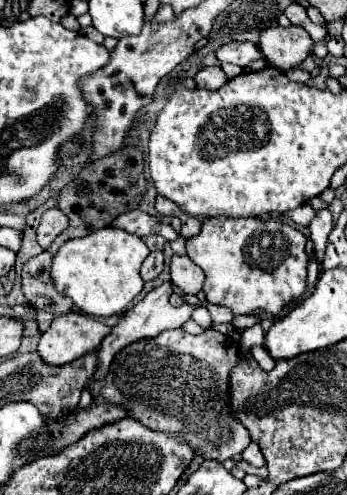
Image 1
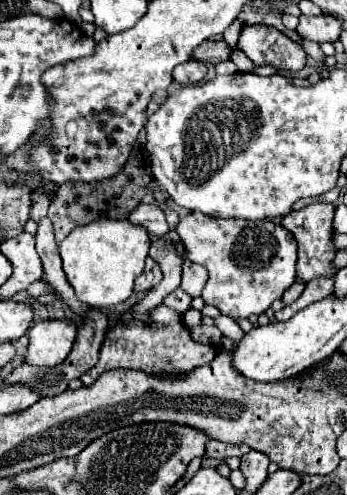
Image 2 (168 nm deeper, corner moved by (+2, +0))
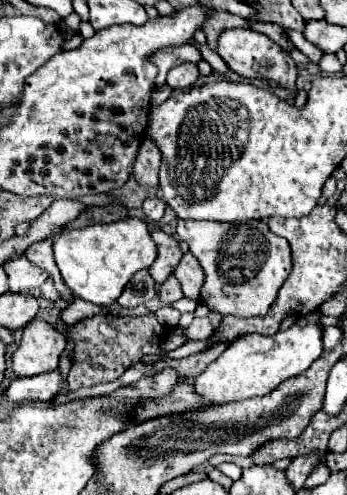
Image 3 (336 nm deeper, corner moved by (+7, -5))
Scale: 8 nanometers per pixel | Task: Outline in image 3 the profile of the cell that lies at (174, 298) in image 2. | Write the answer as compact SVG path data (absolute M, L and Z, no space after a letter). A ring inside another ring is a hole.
M173 274L159 286L159 298L163 304L173 304L175 300L183 298L183 290L181 290L181 286Z

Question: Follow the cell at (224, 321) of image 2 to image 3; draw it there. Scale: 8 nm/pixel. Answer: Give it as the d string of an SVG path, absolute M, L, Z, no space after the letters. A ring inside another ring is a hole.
M195 318L187 328L183 328L183 334L187 340L205 340L213 332L213 326L209 318Z

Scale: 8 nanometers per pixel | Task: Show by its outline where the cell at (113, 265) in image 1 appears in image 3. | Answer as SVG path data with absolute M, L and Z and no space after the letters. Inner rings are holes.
M127 216L125 220L109 224L91 224L85 228L69 228L55 240L55 262L63 282L75 296L97 306L107 306L121 296L131 276L149 268L157 258L157 244L153 242L147 222L143 218Z

